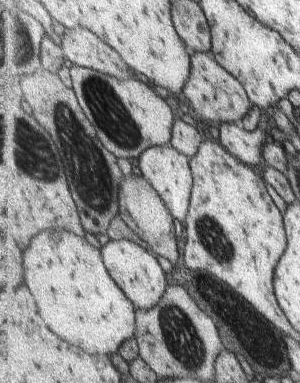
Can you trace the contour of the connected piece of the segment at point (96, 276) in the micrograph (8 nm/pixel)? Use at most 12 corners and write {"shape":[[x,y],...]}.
{"shape":[[38,234],[26,284],[60,338],[112,356],[137,309],[101,249]]}

